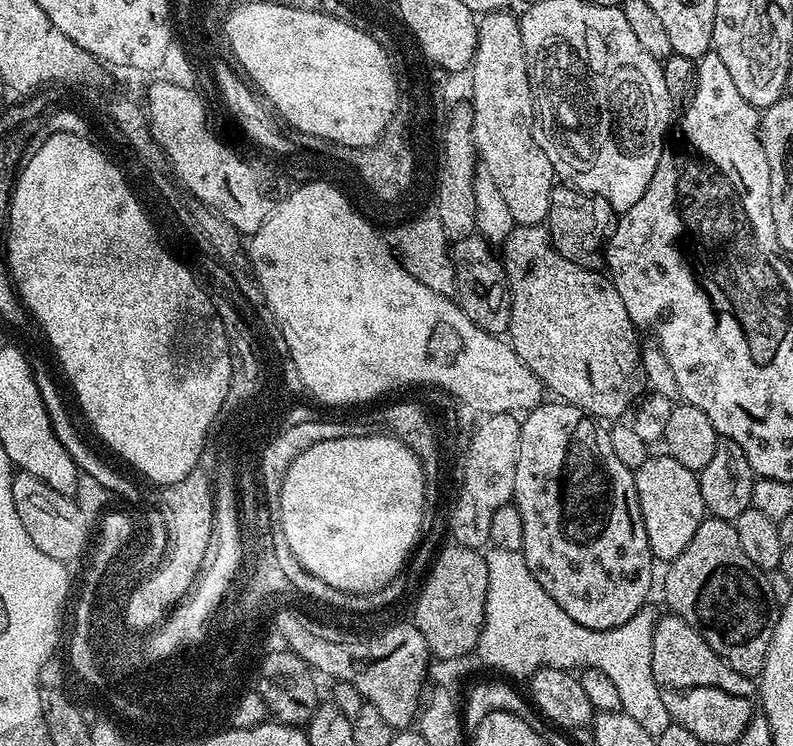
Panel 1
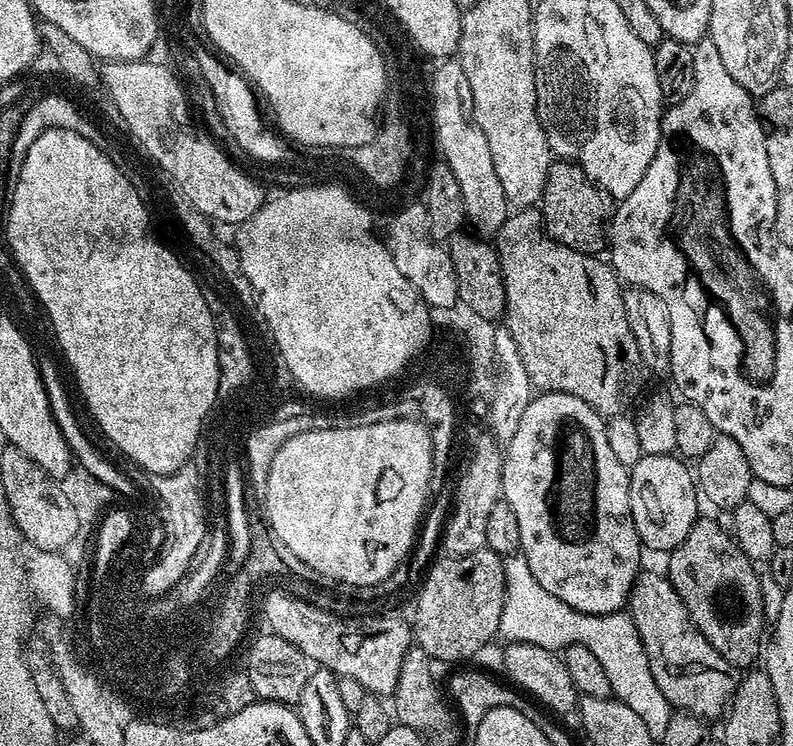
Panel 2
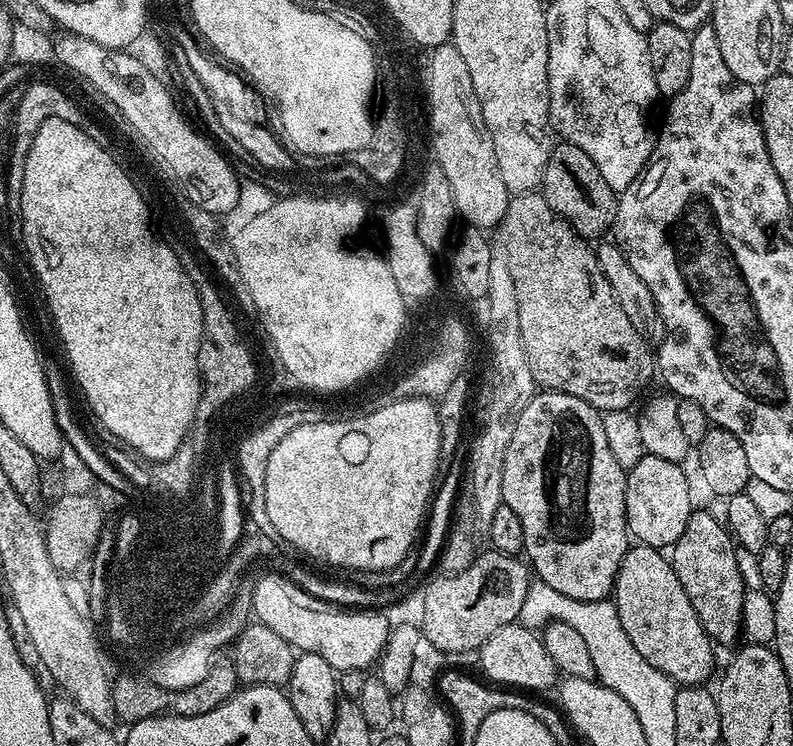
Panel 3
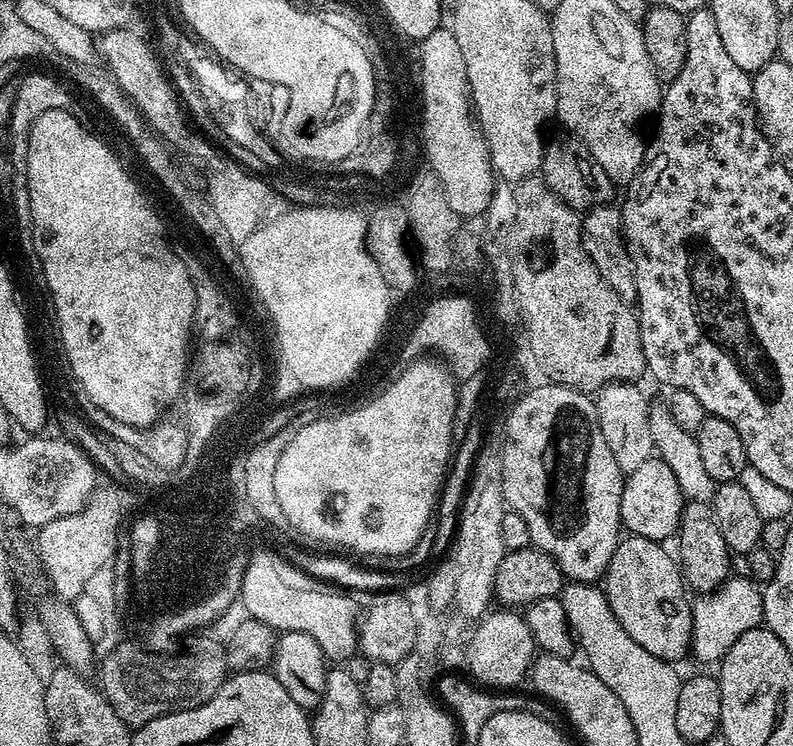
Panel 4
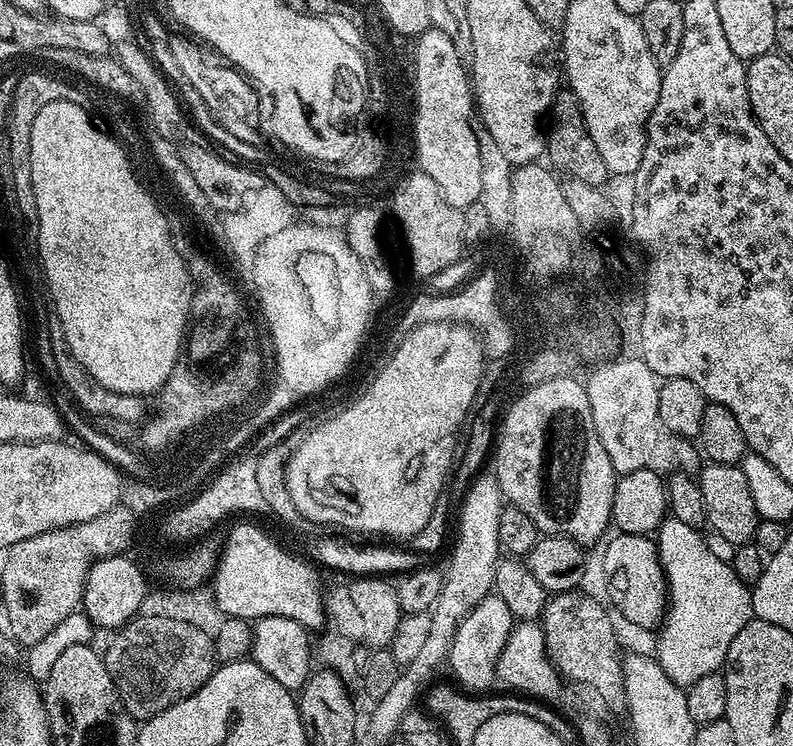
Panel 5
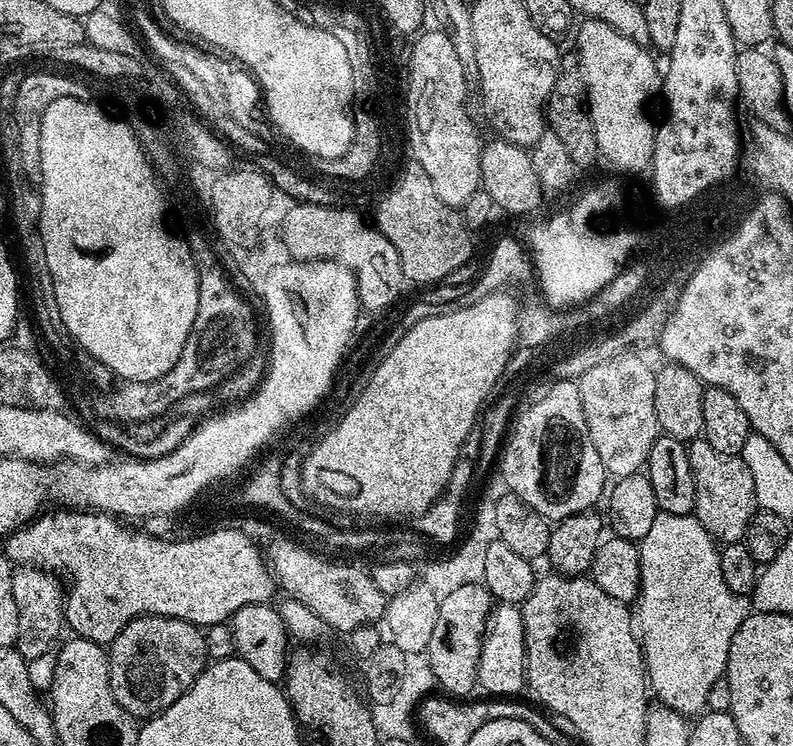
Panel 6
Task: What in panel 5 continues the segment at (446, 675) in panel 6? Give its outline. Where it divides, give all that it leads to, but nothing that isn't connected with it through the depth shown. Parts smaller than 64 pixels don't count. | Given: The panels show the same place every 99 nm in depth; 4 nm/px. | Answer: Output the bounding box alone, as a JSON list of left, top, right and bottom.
[446,594,513,694]

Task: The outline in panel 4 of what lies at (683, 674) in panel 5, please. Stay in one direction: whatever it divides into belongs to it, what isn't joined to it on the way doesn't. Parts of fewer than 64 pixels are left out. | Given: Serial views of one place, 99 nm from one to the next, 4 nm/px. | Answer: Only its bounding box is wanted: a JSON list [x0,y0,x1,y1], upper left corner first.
[691,575,764,660]

